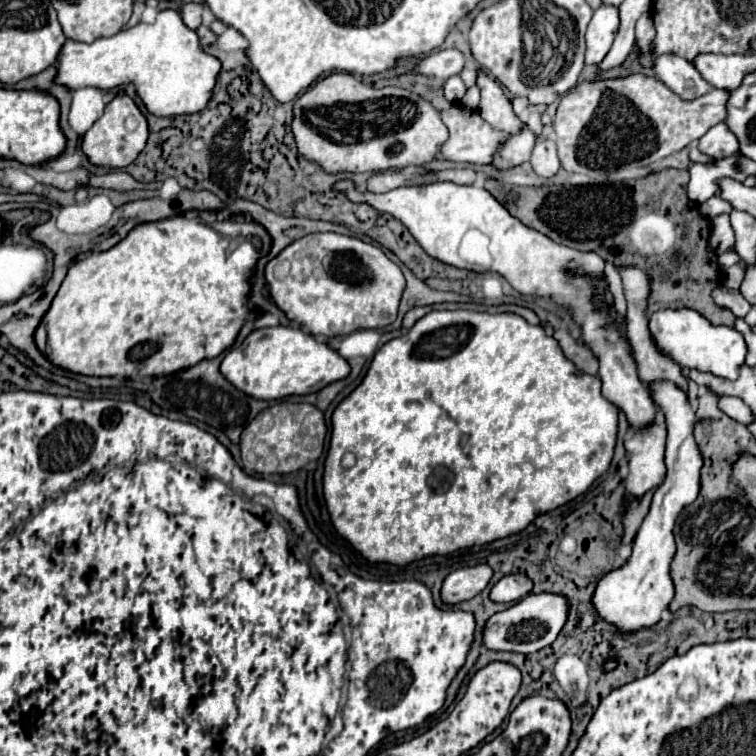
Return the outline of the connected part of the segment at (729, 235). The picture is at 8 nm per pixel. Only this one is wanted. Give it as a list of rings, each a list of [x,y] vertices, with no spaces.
[[[720,215],[714,217],[712,221],[712,231],[710,231],[710,247],[722,255],[724,251],[730,251],[736,247],[736,239],[734,239],[734,231],[730,227],[728,215]]]

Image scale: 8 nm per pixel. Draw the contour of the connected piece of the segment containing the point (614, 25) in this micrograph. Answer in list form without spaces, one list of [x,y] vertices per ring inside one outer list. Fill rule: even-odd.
[[[598,7],[586,33],[586,65],[598,65],[612,47],[618,29],[618,9]]]

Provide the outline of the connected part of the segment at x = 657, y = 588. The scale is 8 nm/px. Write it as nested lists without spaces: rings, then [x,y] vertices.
[[[666,381],[654,383],[652,395],[654,401],[662,407],[668,425],[668,441],[666,441],[666,457],[664,457],[666,477],[658,485],[652,497],[650,511],[636,535],[630,559],[622,567],[606,573],[598,581],[592,595],[592,605],[598,617],[612,623],[622,633],[632,633],[642,627],[652,627],[660,623],[662,613],[670,607],[674,599],[676,591],[668,573],[672,555],[676,551],[672,527],[676,523],[678,511],[682,511],[682,507],[690,505],[698,497],[698,471],[702,467],[702,455],[692,437],[694,407],[688,395],[682,389],[674,387],[674,383],[666,383]]]

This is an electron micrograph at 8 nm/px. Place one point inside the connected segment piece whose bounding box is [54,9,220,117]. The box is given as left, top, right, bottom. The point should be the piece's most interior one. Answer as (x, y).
(163, 60)

